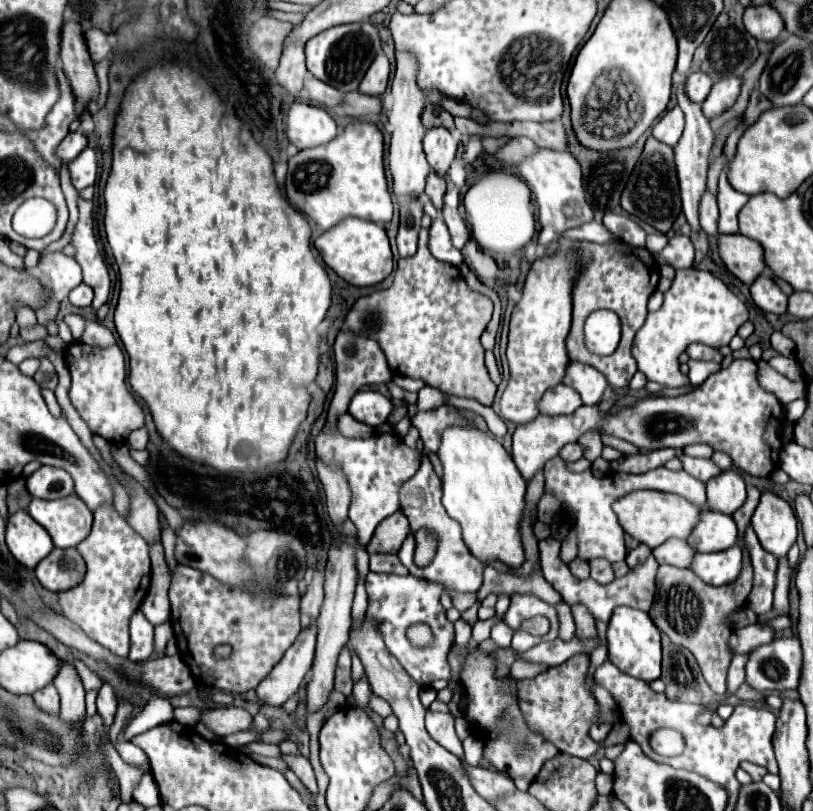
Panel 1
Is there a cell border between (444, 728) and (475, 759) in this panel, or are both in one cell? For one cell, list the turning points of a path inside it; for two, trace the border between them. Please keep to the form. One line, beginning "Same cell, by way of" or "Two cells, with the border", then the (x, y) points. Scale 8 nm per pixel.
Two cells, with the border (462, 741), (465, 753), (464, 757)

